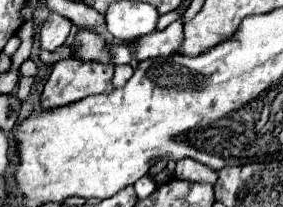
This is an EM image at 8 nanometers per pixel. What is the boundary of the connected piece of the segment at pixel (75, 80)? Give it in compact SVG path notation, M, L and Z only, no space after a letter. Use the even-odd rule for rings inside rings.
M66 58L60 60L52 66L52 74L44 84L44 92L40 96L40 108L42 110L50 110L50 108L60 108L72 102L78 102L90 94L106 94L112 92L112 74L114 74L114 66L112 64L102 64L102 62L84 62L78 58Z

